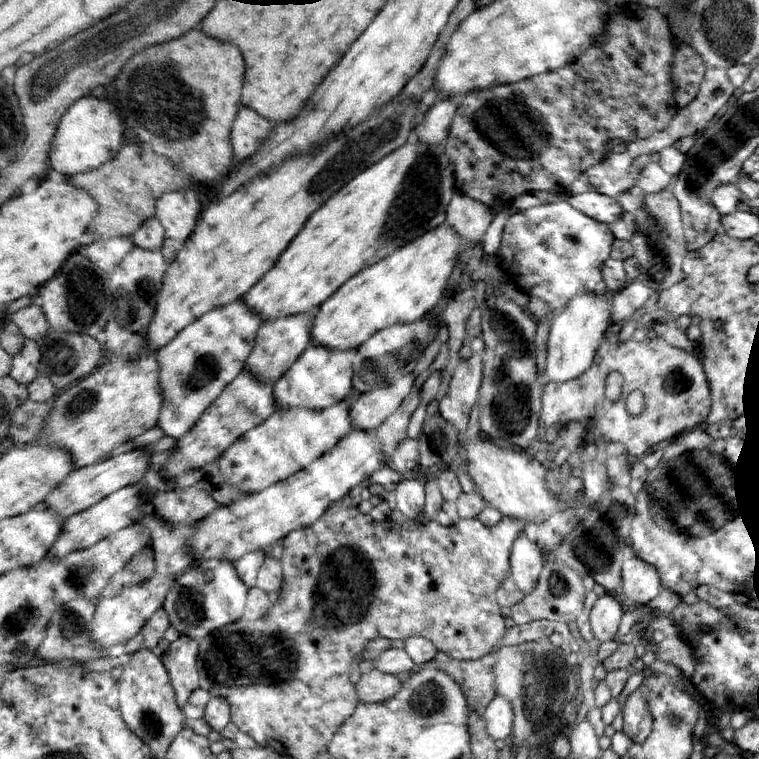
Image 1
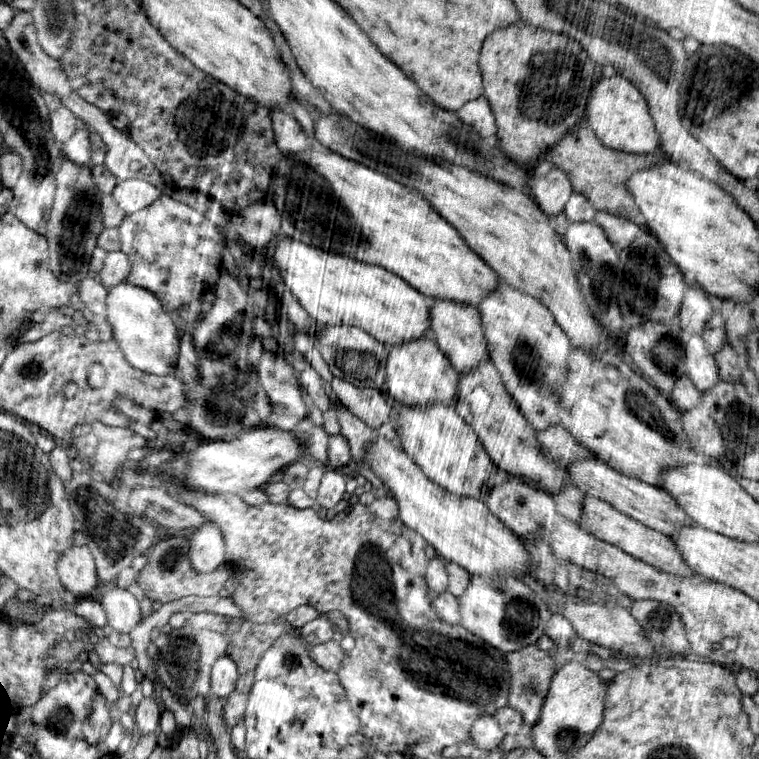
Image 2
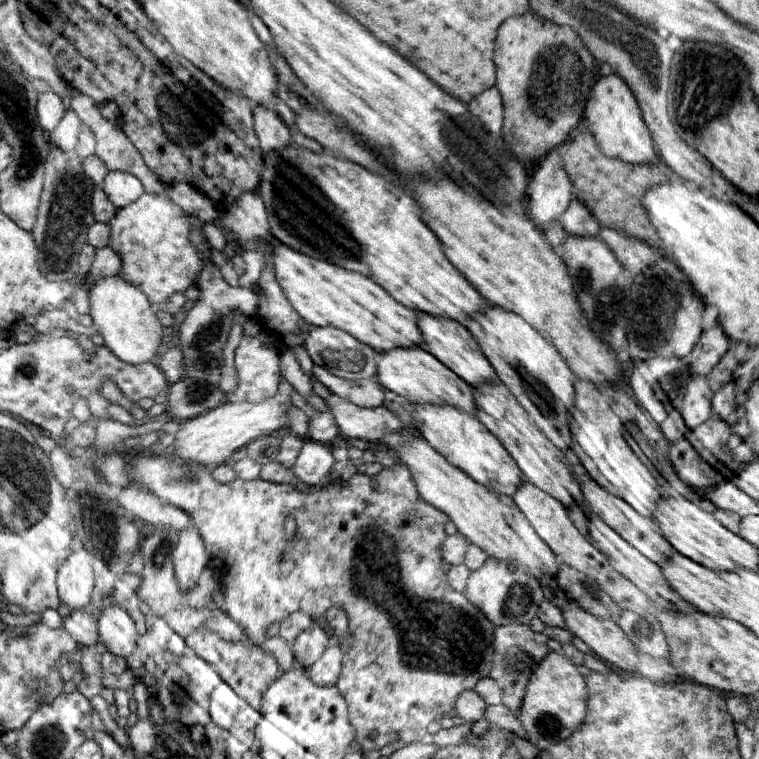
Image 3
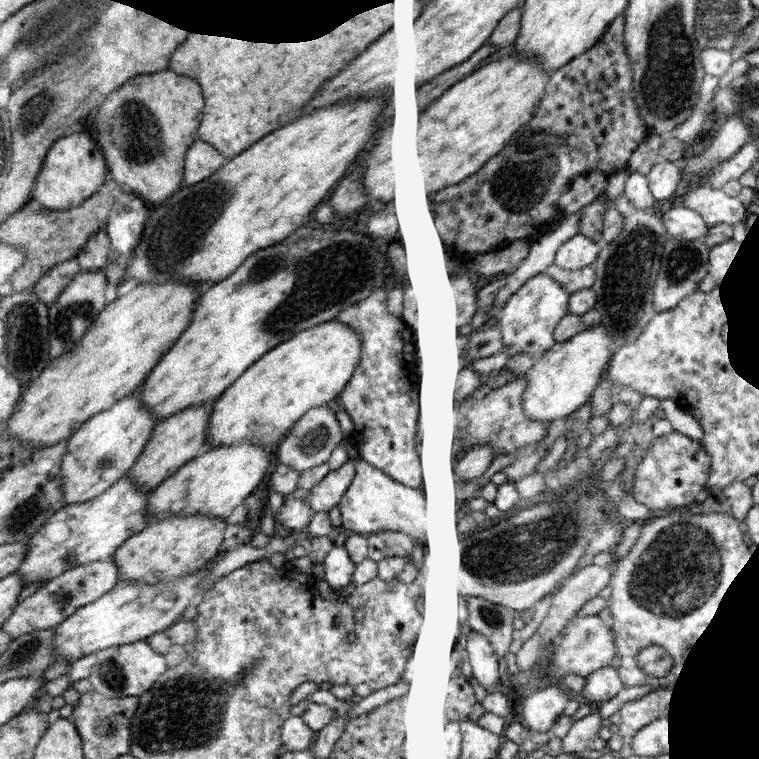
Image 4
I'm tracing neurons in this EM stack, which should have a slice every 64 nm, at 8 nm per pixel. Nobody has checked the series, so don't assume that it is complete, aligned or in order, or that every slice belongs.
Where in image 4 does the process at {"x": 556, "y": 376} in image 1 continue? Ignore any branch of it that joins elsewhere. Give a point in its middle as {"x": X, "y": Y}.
{"x": 561, "y": 381}

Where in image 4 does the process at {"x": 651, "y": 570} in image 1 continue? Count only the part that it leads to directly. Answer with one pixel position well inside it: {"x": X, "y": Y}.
{"x": 585, "y": 646}

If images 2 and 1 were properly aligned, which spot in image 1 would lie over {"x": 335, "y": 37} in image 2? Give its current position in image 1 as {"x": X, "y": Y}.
{"x": 388, "y": 36}

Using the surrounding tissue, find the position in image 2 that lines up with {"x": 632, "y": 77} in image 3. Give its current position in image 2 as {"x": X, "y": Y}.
{"x": 639, "y": 75}

